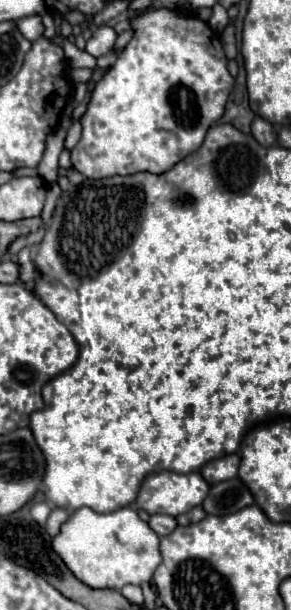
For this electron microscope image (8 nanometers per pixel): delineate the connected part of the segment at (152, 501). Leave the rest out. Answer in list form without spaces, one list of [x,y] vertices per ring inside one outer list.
[[[158,472],[150,474],[138,494],[136,506],[148,514],[168,514],[178,516],[194,506],[200,506],[210,492],[210,484],[200,472],[178,474],[178,472]]]

